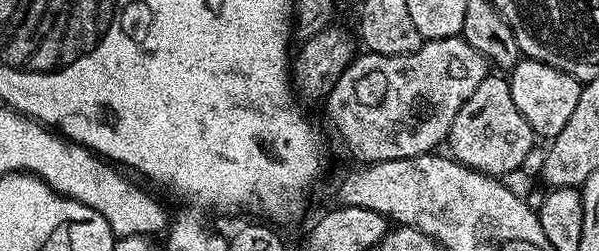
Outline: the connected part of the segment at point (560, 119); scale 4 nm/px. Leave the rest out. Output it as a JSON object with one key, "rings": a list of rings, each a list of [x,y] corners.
{"rings":[[[525,57],[519,58],[508,78],[512,101],[516,101],[516,109],[524,113],[524,121],[528,121],[535,136],[542,138],[543,135],[546,141],[558,138],[560,129],[568,125],[568,117],[572,117],[572,109],[576,109],[576,101],[580,101],[583,84],[552,65]]]}

